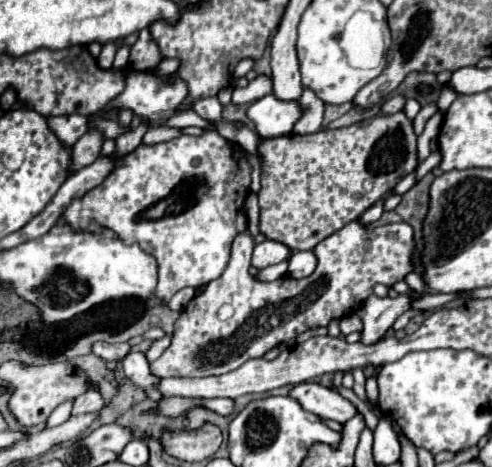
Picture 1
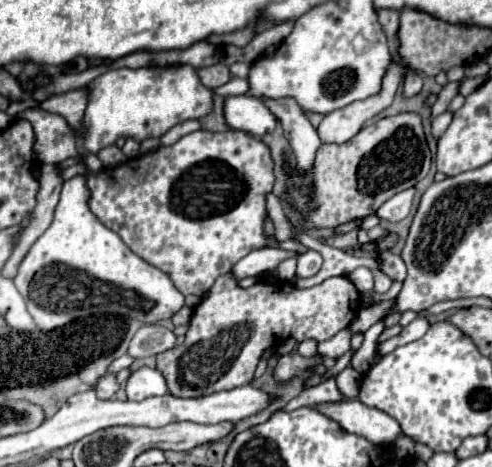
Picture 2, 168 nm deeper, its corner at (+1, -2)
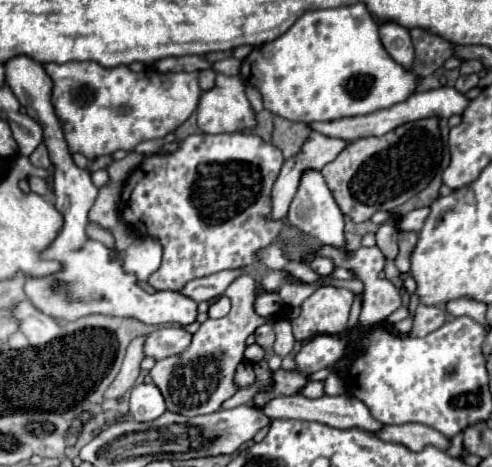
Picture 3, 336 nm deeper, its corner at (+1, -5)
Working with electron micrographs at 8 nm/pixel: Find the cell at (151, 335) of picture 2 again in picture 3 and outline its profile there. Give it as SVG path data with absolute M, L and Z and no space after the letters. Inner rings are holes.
M161 327L147 335L145 343L145 355L153 359L165 359L171 355L179 355L189 347L191 333L187 333L183 327Z

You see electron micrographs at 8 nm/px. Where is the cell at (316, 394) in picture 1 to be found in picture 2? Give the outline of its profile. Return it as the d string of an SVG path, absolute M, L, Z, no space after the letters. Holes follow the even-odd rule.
M343 400L341 404L323 402L315 408L323 416L337 420L337 424L341 424L341 428L345 428L347 432L359 434L373 444L389 446L389 442L393 442L401 432L399 424L391 416L377 408L369 408L359 400Z

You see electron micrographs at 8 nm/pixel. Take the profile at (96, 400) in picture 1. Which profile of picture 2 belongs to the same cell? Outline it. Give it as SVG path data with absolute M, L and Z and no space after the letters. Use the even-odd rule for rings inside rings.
M105 374L101 378L101 382L97 384L97 398L99 400L109 400L117 392L117 388L119 388L119 384L115 382L115 376L113 374Z

